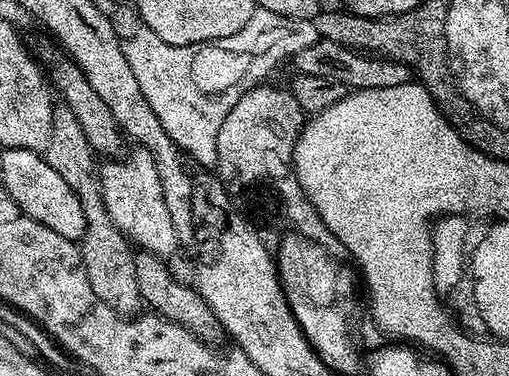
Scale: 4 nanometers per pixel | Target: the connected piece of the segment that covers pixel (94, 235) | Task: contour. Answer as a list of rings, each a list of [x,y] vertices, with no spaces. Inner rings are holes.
[[[53,105],[50,140],[42,153],[46,164],[50,164],[50,168],[54,168],[54,172],[58,172],[58,176],[62,176],[62,180],[66,180],[70,188],[74,188],[74,196],[80,198],[86,220],[84,234],[78,239],[78,245],[80,259],[90,280],[90,288],[94,288],[94,296],[98,296],[98,300],[102,300],[102,304],[109,306],[117,316],[139,315],[142,299],[134,273],[134,247],[114,224],[114,220],[110,220],[110,212],[106,212],[106,204],[100,191],[97,155],[90,140],[86,140],[86,132],[82,132],[82,124],[78,124],[78,119],[68,106]]]

